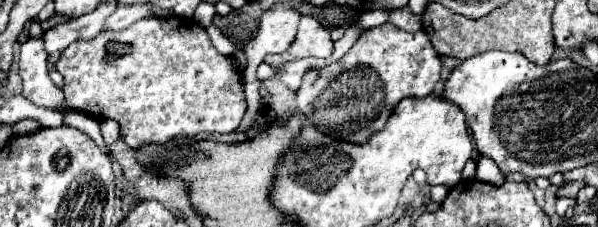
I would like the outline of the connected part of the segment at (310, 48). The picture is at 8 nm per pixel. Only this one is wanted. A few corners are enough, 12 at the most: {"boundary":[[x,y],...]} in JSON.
{"boundary":[[302,16],[296,40],[274,66],[306,56],[330,56],[330,32]]}

